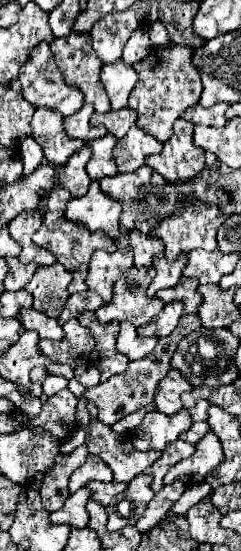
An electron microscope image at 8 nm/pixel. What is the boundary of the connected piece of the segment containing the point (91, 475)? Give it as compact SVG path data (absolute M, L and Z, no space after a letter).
M89 456L85 460L83 466L79 466L69 480L69 492L77 492L79 488L83 488L87 482L91 480L99 480L99 482L111 482L113 480L113 472L107 464L103 464L103 460L99 460L97 456Z

